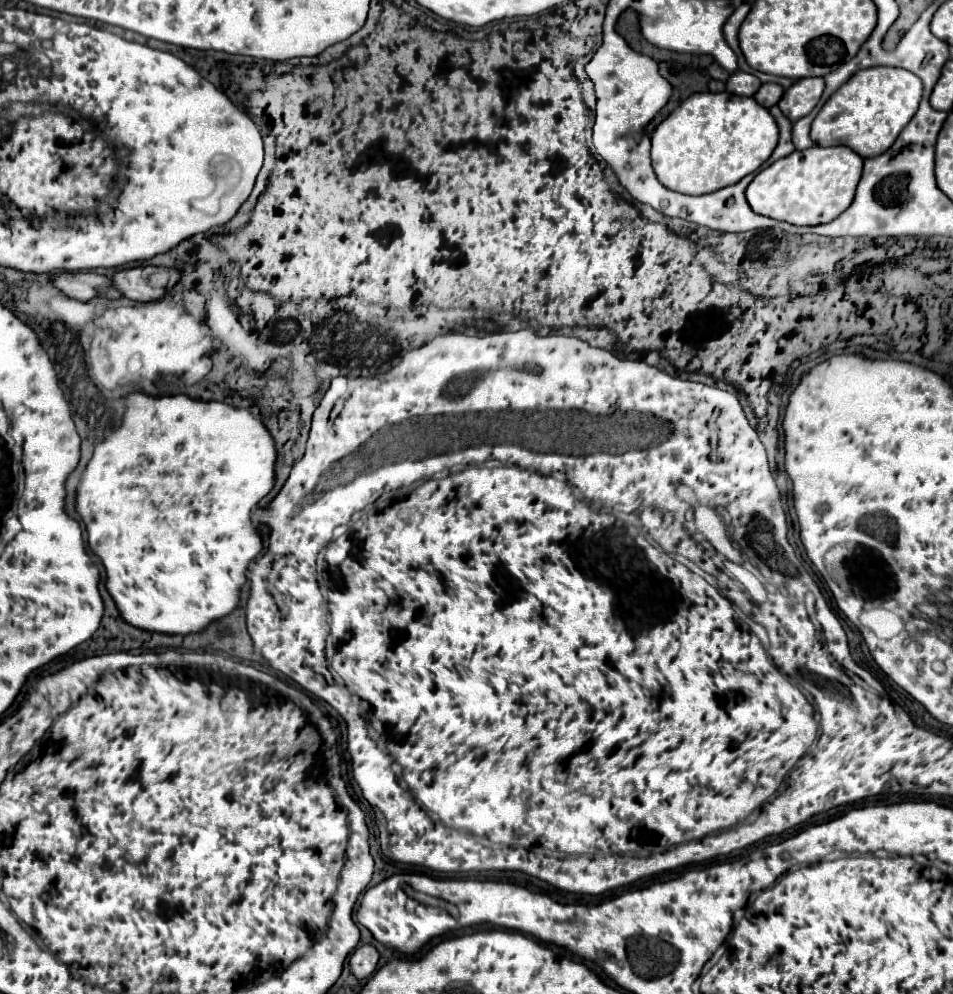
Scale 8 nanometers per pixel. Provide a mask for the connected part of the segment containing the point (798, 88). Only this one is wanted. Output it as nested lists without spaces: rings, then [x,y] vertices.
[[[802,78],[802,80],[796,80],[784,92],[778,106],[790,122],[796,122],[802,116],[812,112],[812,108],[818,104],[822,92],[824,92],[824,78]]]

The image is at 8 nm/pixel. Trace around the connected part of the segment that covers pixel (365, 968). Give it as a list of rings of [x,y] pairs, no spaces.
[[[358,946],[350,956],[350,968],[356,978],[368,978],[378,964],[378,950],[374,946]]]

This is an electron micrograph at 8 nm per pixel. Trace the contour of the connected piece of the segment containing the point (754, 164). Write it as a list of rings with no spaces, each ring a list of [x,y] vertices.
[[[698,92],[686,98],[652,134],[652,168],[660,184],[682,194],[708,194],[758,170],[778,144],[772,114],[754,98]]]

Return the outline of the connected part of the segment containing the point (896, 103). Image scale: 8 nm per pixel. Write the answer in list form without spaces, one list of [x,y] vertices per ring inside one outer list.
[[[874,66],[858,70],[820,108],[812,122],[812,140],[818,146],[850,146],[862,158],[886,152],[912,120],[922,98],[922,82],[904,68]]]

